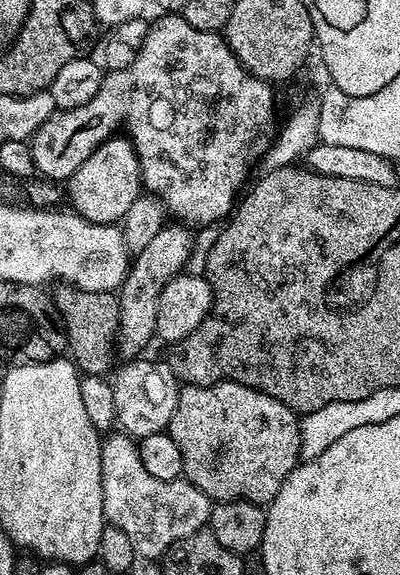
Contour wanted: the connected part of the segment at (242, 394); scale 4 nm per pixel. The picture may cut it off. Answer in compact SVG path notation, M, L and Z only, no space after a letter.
M216 382L214 386L188 386L184 385L179 392L177 408L171 417L171 423L167 425L166 433L173 436L177 448L181 451L181 460L183 461L183 478L191 482L195 487L212 503L222 504L224 502L253 502L256 506L266 507L281 492L281 484L293 472L301 461L301 428L299 427L301 418L294 410L291 410L281 400L273 400L273 396L265 396L265 392L254 390L248 386L242 386L240 382Z

